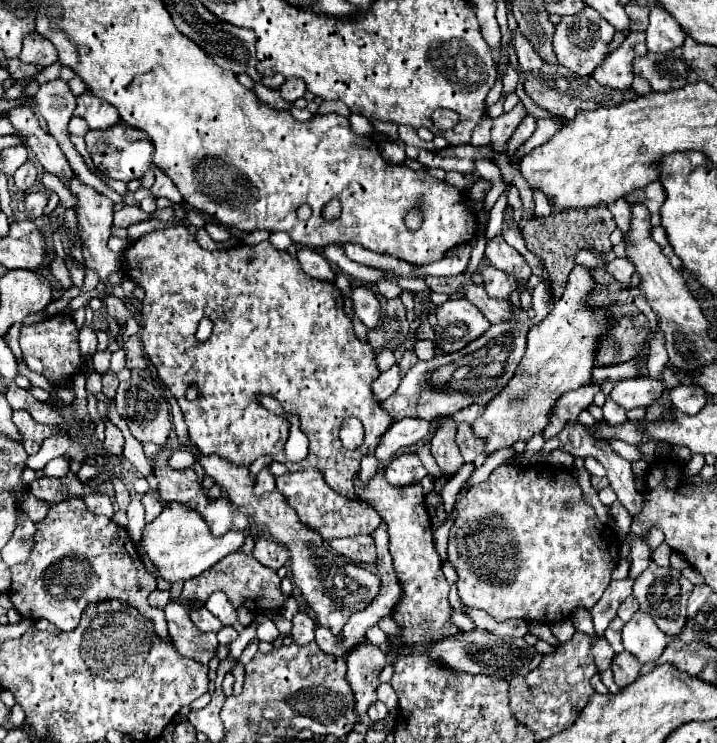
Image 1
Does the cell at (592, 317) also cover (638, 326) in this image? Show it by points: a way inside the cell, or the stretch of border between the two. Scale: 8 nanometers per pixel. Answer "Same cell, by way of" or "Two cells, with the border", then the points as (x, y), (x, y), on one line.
Two cells, with the border (591, 298), (589, 304), (595, 306), (595, 308), (615, 306), (616, 327), (608, 333), (608, 336), (602, 339)

